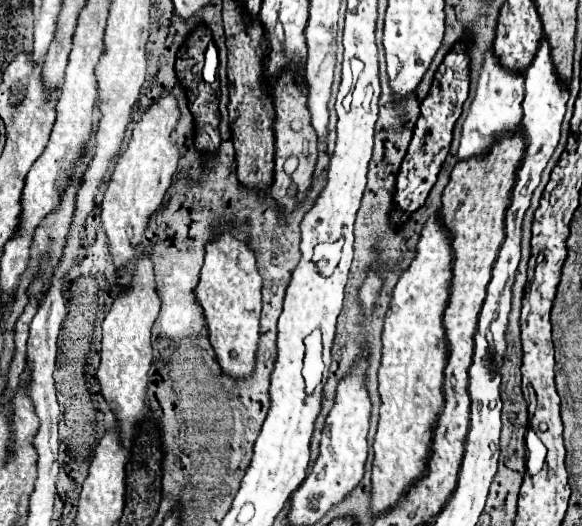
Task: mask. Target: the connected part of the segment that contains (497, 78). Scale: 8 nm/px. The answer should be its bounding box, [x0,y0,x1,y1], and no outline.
[458,48,524,160]

